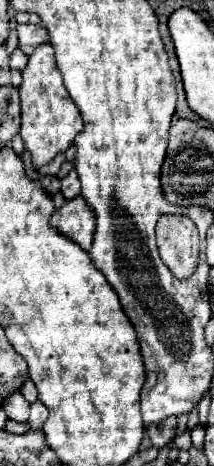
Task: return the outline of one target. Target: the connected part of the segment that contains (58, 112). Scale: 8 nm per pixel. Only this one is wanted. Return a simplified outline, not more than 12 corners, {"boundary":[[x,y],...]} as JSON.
{"boundary":[[50,44],[22,70],[20,136],[40,168],[82,116]]}

